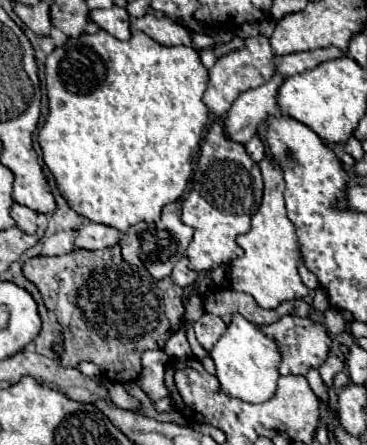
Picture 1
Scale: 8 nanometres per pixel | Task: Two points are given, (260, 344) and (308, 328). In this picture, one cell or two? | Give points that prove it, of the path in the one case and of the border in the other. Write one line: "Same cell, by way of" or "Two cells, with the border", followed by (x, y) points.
Two cells, with the border (259, 326), (262, 333), (273, 337), (279, 345), (281, 351), (279, 372), (281, 376)

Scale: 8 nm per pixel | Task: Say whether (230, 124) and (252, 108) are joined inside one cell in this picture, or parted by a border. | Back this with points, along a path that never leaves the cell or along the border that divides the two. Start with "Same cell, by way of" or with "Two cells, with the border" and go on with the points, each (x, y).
Same cell, by way of (243, 118)

